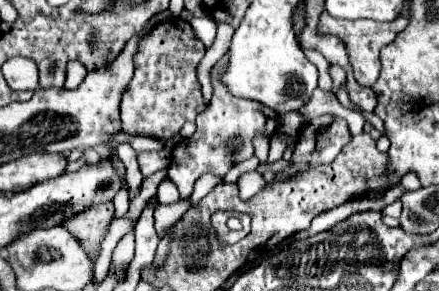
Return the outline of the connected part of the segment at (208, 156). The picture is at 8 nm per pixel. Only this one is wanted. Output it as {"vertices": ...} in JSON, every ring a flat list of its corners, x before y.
{"vertices":[[225,53,210,71,214,93,212,93,212,101,206,107,206,111,202,111,196,117,196,133,192,135,192,139,184,139,172,151,168,179,174,181,174,185,178,187,180,199,190,197,192,185,200,175,214,173,218,177,224,177,228,173,228,169,232,169,236,163,254,157,252,141,260,135,272,137,278,129,278,115,270,107,266,107,254,99,242,99,242,97,232,95,226,89,226,85,220,81,222,74,227,69,228,61,228,54]]}

